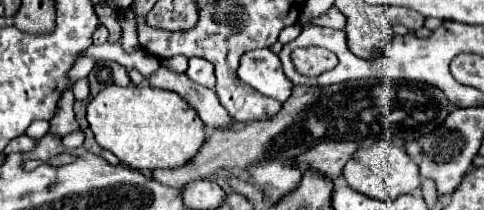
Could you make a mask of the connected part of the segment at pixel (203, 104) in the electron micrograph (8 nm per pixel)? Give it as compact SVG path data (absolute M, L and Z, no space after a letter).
M160 65L160 69L154 73L154 77L148 79L148 83L152 87L178 93L198 113L208 131L226 129L234 123L230 113L220 105L216 93L212 89L194 85L186 75L172 75L166 67Z

